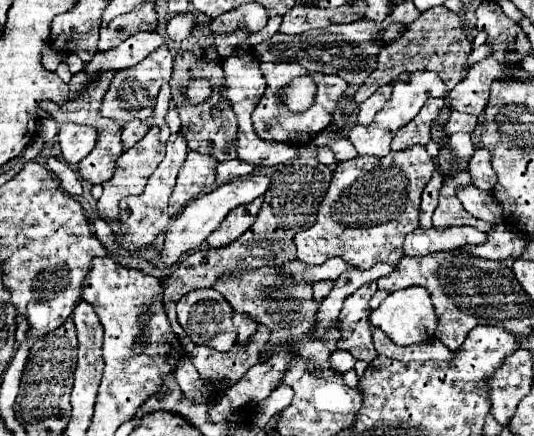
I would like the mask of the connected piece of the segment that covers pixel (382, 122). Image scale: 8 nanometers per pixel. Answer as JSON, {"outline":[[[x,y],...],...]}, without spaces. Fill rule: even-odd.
{"outline":[[[416,72],[410,76],[410,82],[396,82],[394,84],[394,92],[390,96],[390,100],[384,104],[384,108],[378,112],[374,117],[374,122],[370,126],[352,126],[348,138],[350,142],[354,144],[356,152],[362,156],[362,154],[372,154],[372,156],[386,156],[390,152],[390,140],[394,136],[394,132],[404,126],[406,122],[410,122],[418,112],[420,108],[424,106],[424,102],[430,98],[430,96],[436,96],[436,98],[444,98],[446,96],[446,84],[438,78],[438,74],[434,72]]]}

